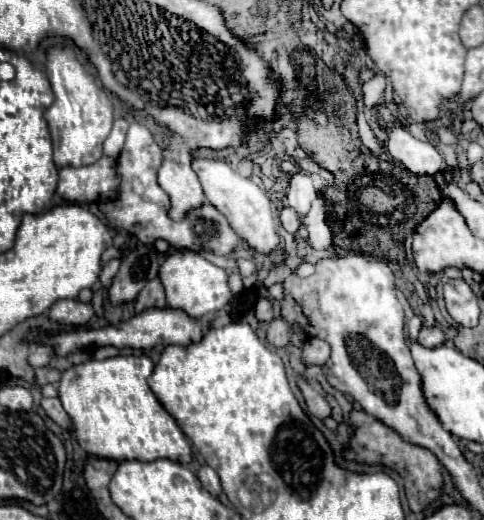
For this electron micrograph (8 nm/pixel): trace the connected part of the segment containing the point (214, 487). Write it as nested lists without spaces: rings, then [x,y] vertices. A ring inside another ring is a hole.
[[[203,466],[203,468],[199,470],[199,480],[201,480],[203,488],[205,488],[211,496],[217,498],[217,496],[221,494],[221,482],[219,482],[219,476],[217,476],[217,472],[215,472],[213,468]]]

